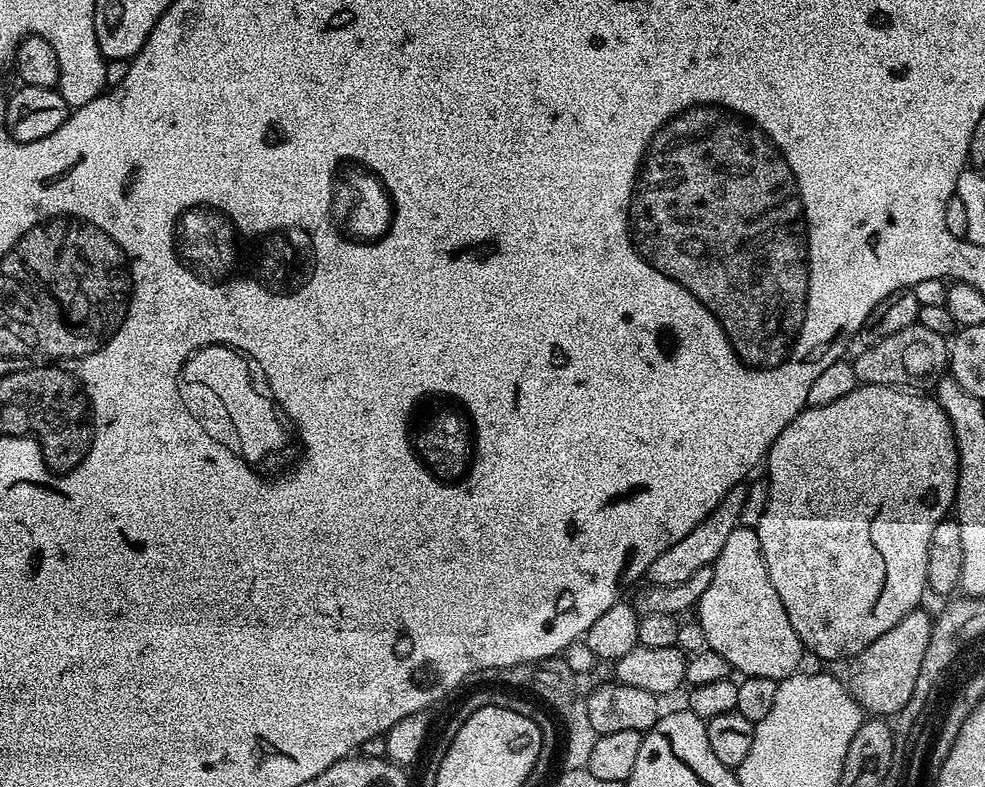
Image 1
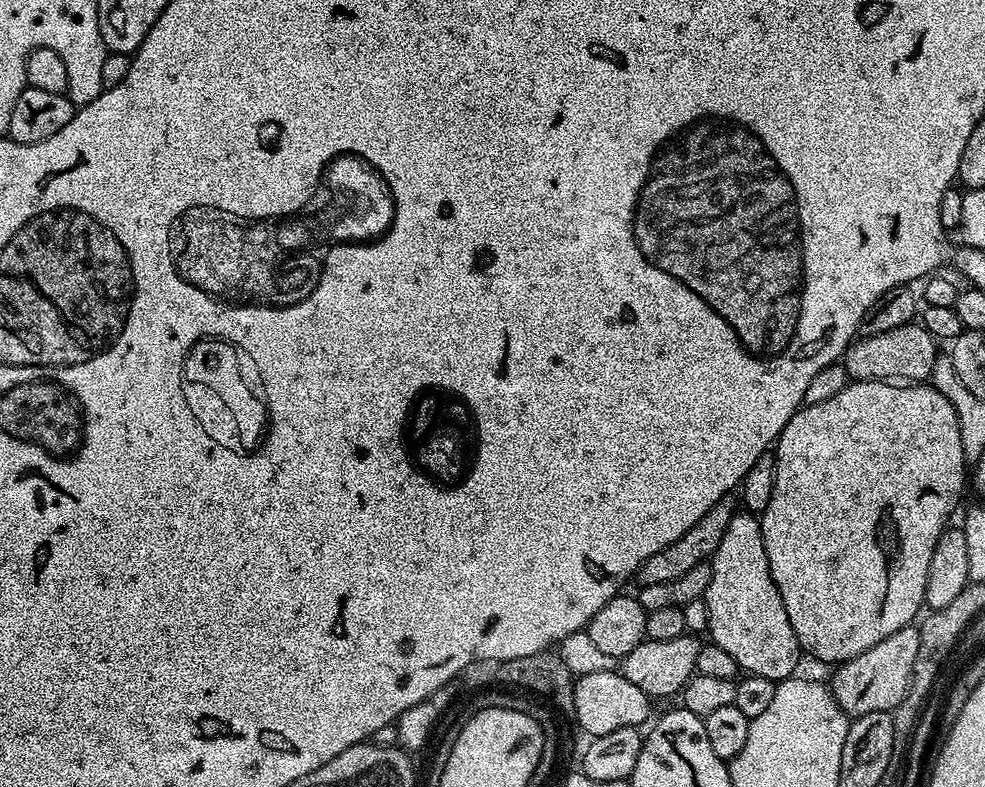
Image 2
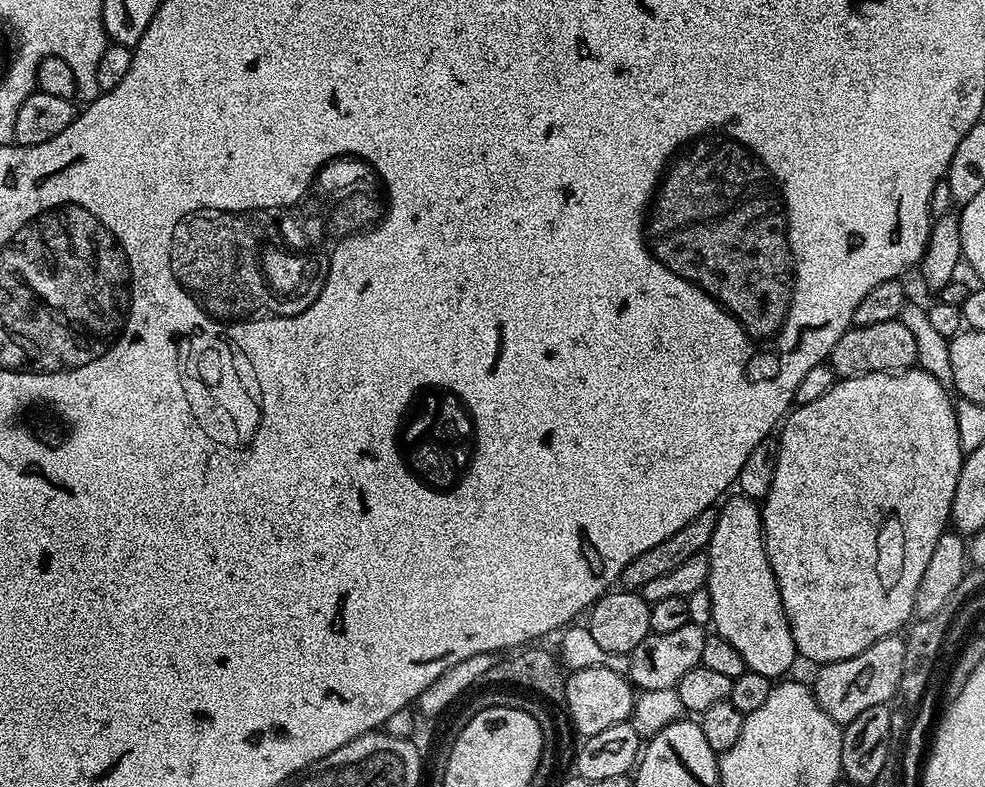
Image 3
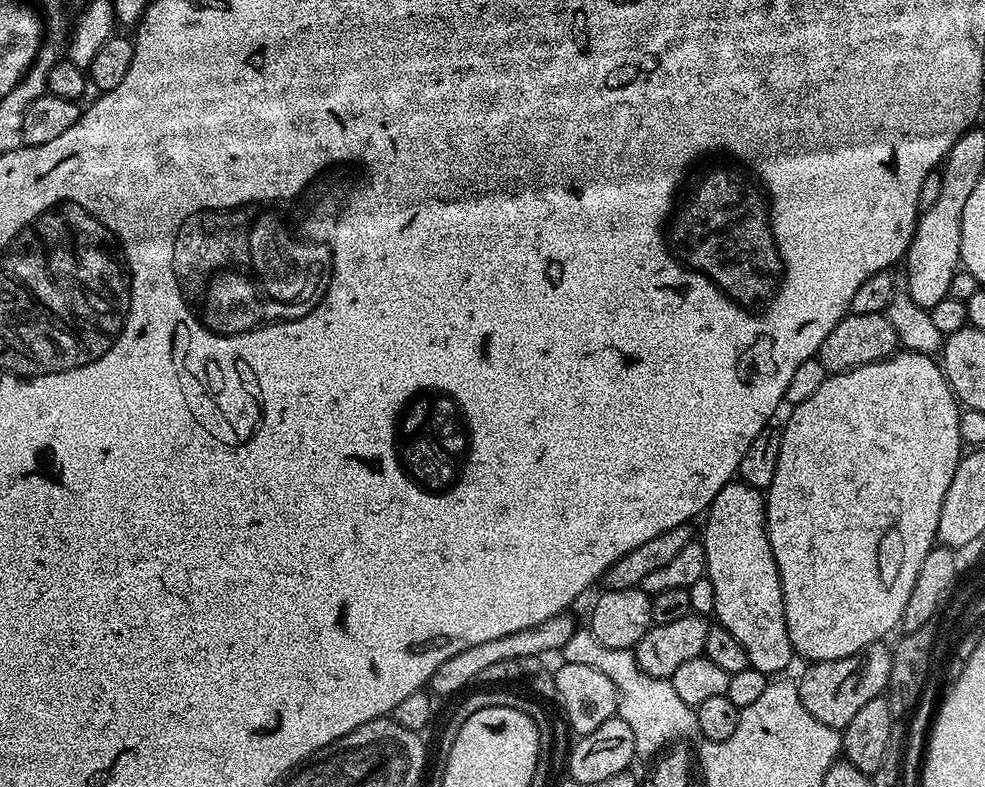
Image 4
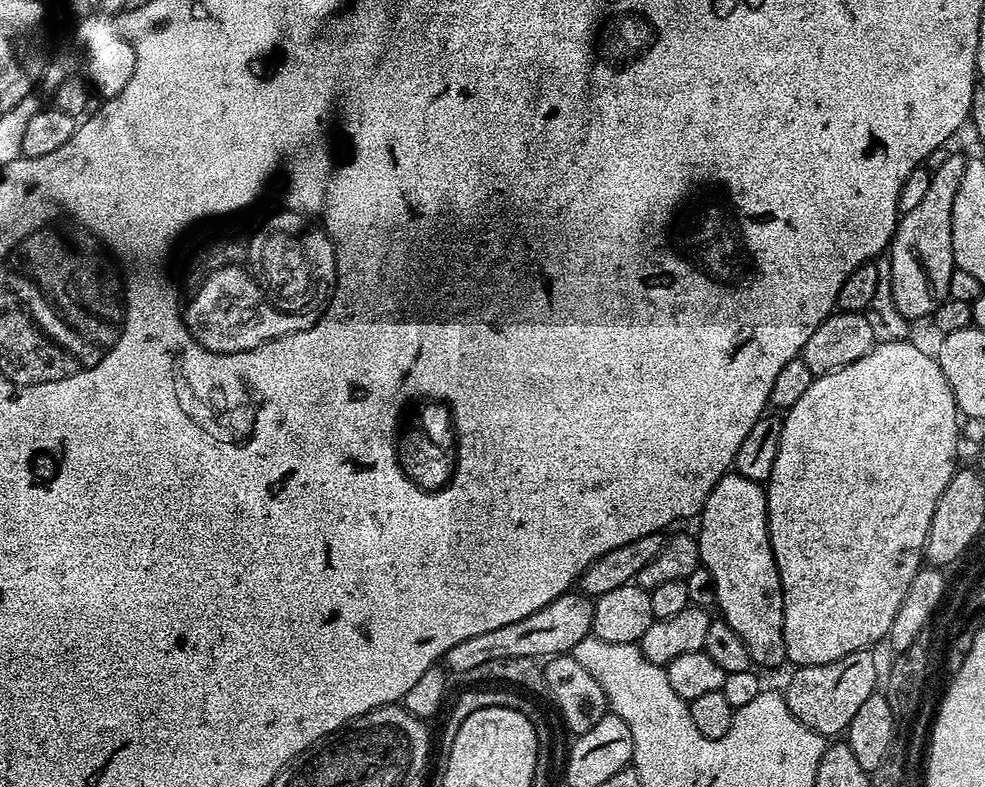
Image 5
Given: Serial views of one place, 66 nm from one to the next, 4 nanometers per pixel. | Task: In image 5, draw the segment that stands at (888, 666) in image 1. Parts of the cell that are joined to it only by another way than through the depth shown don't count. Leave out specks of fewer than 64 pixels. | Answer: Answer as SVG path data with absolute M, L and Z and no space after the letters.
M871 651L851 652L846 658L826 662L818 666L797 667L788 680L788 688L783 689L784 700L790 706L794 718L810 726L818 735L825 738L836 738L847 733L850 718L877 691L876 660Z

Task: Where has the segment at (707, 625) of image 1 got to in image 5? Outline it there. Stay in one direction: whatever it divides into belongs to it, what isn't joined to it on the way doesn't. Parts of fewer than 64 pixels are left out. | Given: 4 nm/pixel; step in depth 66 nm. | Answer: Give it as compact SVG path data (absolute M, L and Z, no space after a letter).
M732 470L714 486L707 507L716 511L712 520L712 532L704 528L698 532L700 541L700 563L712 575L716 583L716 600L720 603L719 615L731 628L738 630L738 636L746 642L752 655L753 665L776 668L785 663L784 655L784 587L780 581L780 570L776 565L774 550L768 533L768 494L765 485L751 480Z

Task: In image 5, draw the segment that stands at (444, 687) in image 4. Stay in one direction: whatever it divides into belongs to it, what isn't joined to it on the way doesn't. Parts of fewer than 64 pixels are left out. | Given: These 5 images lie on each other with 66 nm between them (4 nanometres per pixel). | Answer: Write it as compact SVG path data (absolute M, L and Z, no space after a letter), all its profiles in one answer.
M569 590L559 596L554 602L542 610L511 624L500 626L498 630L490 630L487 634L480 634L478 638L468 638L460 642L446 653L443 663L447 671L471 674L483 666L485 662L494 662L498 658L551 658L571 653L578 642L593 635L595 603L589 597L576 590Z

